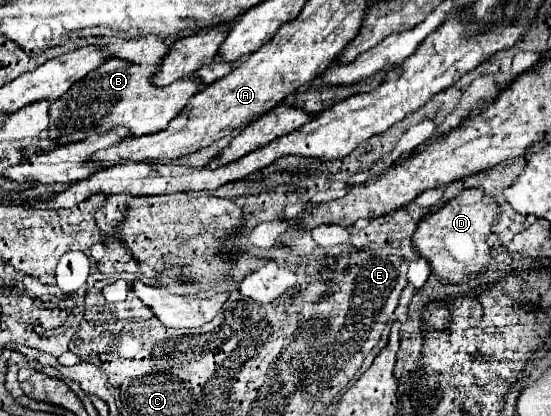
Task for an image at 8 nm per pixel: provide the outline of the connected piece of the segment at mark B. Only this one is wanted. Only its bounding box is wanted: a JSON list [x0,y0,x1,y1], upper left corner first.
[49,59,201,143]

